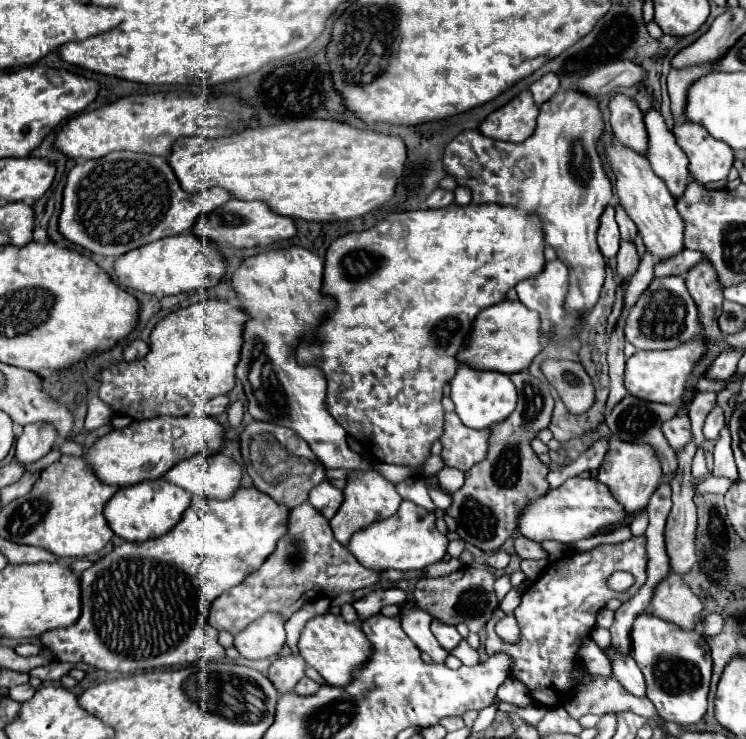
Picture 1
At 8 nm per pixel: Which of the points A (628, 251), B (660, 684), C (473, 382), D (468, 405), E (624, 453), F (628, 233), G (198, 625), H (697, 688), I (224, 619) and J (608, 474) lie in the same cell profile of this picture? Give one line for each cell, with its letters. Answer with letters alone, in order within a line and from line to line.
A
B H
C D
E J
F
G
I

